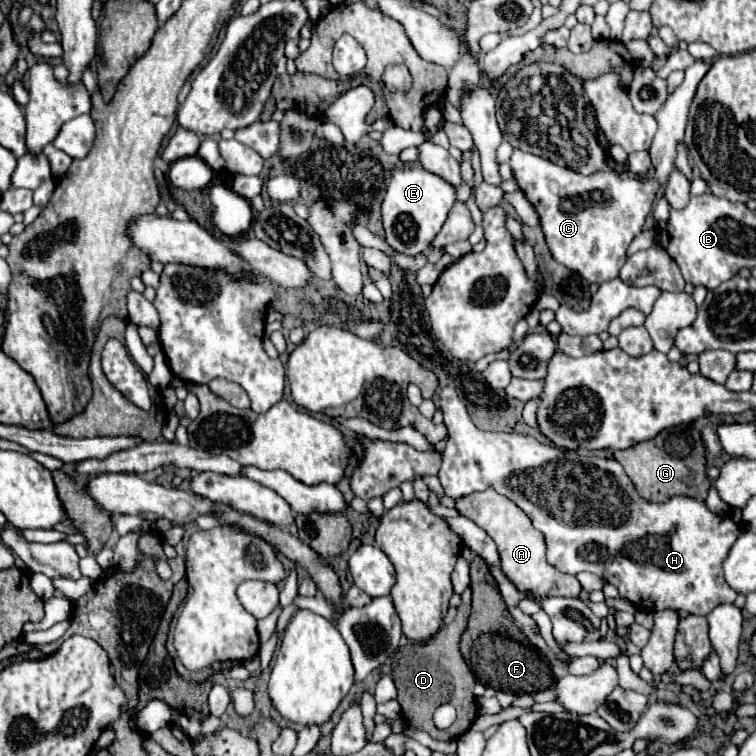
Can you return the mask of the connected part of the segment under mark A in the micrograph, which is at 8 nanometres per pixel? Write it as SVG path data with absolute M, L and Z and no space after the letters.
M493 488L485 492L469 494L469 498L459 498L457 510L461 516L473 520L479 528L483 528L493 542L497 544L497 552L501 558L501 572L515 584L519 592L531 592L535 598L549 598L549 596L579 596L581 584L575 576L563 574L547 564L545 560L545 538L541 538L539 530L533 530L529 516L509 498L497 494Z

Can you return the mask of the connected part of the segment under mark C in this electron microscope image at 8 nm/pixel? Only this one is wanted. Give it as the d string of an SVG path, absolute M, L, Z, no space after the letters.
M697 60L693 66L689 66L681 86L667 98L667 102L661 106L661 112L655 114L659 128L649 148L653 170L647 174L647 178L619 176L615 170L599 170L595 174L583 176L541 156L523 150L513 152L509 166L513 168L513 176L519 188L525 192L527 200L539 214L541 230L553 258L569 270L577 272L589 284L603 284L617 278L621 266L625 264L627 246L641 232L659 188L663 182L667 182L673 170L677 142L683 140L685 132L689 102L693 102L693 94L705 76L705 70L709 70L709 66L703 60Z

